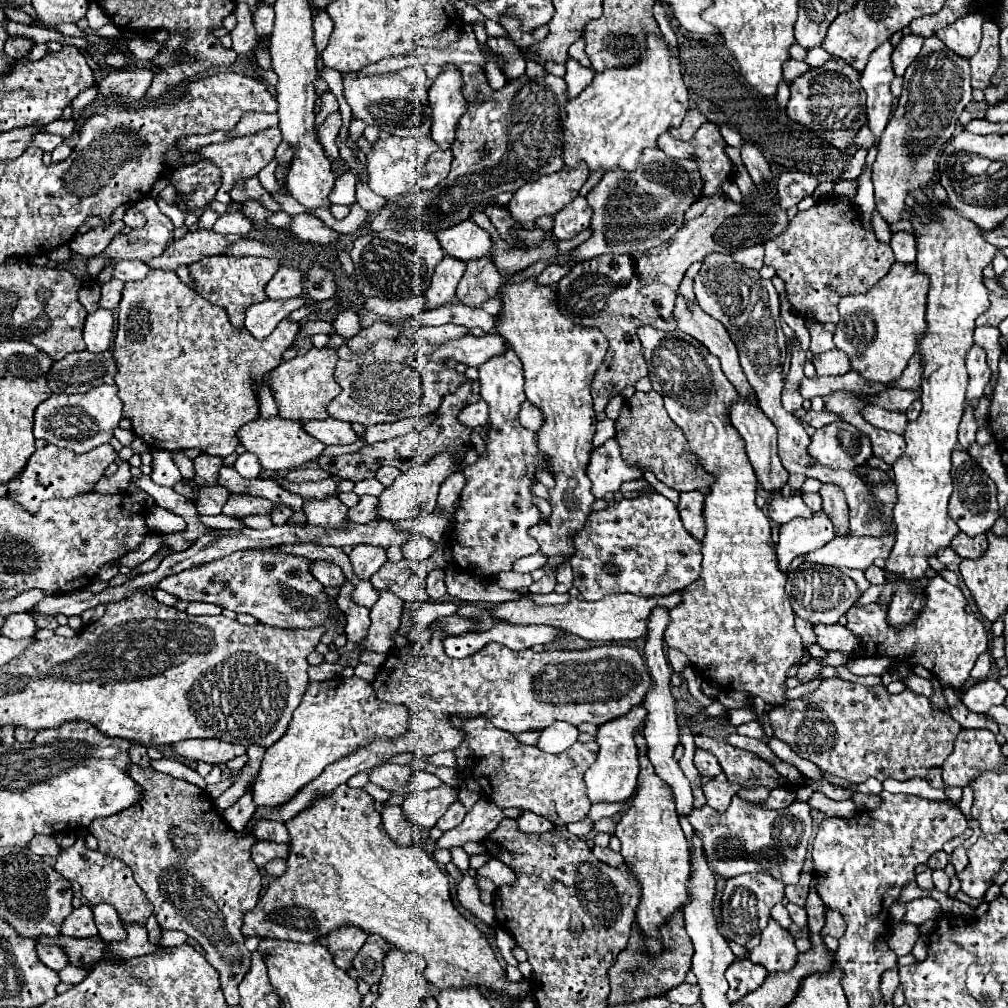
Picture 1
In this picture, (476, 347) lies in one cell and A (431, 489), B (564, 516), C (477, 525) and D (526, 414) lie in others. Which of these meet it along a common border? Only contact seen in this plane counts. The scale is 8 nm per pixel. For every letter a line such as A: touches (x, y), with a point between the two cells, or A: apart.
A: apart
B: touches (502, 337)
C: touches (494, 356)
D: apart

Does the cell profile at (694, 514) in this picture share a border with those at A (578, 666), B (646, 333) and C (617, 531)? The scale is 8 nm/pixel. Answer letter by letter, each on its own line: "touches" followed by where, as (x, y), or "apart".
A: apart
B: touches (703, 516)
C: touches (684, 526)

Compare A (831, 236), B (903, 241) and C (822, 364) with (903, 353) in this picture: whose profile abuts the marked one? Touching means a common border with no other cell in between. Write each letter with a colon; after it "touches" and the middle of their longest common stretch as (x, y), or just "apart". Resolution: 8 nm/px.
A: touches (861, 293)
B: touches (904, 263)
C: touches (846, 355)

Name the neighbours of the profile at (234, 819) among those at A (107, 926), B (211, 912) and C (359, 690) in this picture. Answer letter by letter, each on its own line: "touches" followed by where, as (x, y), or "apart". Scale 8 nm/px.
A: apart
B: touches (229, 825)
C: touches (253, 799)

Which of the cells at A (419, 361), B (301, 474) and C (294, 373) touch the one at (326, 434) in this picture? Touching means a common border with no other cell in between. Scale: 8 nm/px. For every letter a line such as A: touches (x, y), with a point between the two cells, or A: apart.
A: touches (340, 420)
B: apart
C: touches (316, 418)

